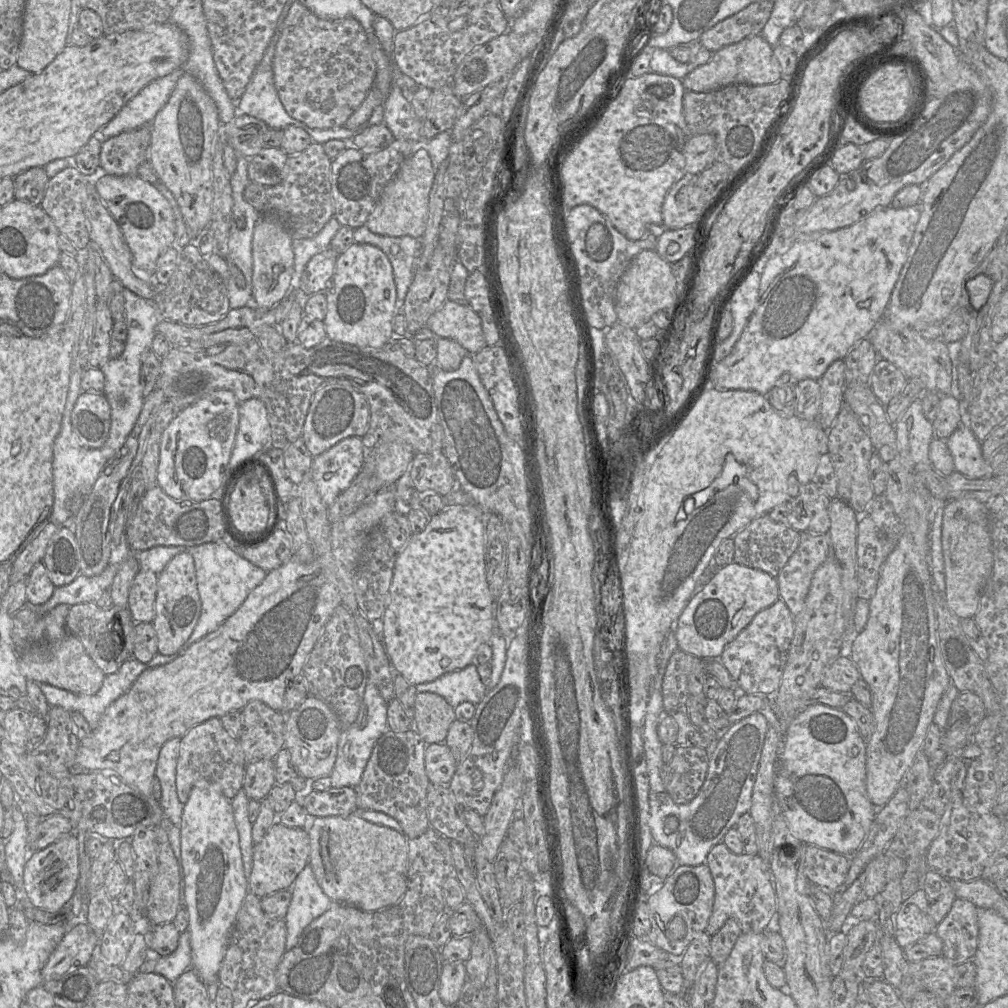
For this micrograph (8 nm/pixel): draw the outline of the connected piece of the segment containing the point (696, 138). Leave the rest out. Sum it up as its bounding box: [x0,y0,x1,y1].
[683,134,716,175]

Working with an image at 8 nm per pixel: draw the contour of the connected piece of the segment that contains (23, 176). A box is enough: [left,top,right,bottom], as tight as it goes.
[13,167,49,205]

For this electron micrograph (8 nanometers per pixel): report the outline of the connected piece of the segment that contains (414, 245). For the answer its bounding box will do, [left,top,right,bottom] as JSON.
[353,224,420,308]

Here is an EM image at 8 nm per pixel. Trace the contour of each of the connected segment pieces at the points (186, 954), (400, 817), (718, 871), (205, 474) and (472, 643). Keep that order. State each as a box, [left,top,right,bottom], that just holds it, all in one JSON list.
[[139,933,192,983],[356,728,430,839],[705,842,777,936],[156,389,239,502],[378,505,497,686]]

